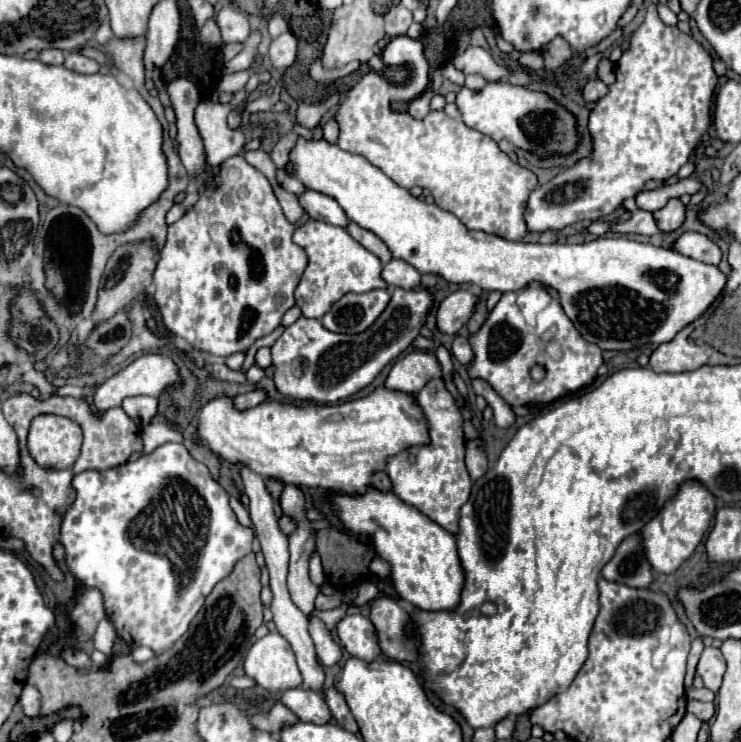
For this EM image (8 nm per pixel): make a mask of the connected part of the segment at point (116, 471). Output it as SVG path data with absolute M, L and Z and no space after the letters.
M165 443L165 445L157 447L151 455L141 455L135 461L129 461L125 465L119 465L119 467L113 467L113 469L107 469L107 471L83 471L83 473L75 475L73 487L77 491L77 497L75 497L75 503L65 513L63 525L61 525L61 543L65 547L69 571L83 585L95 587L103 593L107 617L115 625L117 635L123 637L131 647L145 645L145 647L151 647L155 653L169 649L187 631L189 623L199 613L201 605L205 603L205 597L213 591L213 587L221 579L225 579L233 571L233 565L241 557L245 557L245 553L249 553L251 547L253 547L255 533L253 533L251 527L243 527L239 523L239 519L235 517L235 513L229 505L229 493L211 477L207 465L203 465L203 463L199 463L191 457L191 453L187 451L187 447L183 443Z

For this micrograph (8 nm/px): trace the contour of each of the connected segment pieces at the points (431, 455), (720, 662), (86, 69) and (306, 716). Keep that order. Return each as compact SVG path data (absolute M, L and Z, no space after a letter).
M443 379L427 381L425 387L415 395L415 405L423 411L431 441L429 445L411 447L389 457L385 471L393 483L393 493L401 501L419 509L423 515L441 525L445 531L455 533L459 507L465 505L471 493L471 479L465 469L463 417Z
M705 647L697 665L697 675L703 679L705 687L711 691L719 691L723 673L725 673L725 659L721 651L715 647Z
M67 53L63 65L77 73L97 73L99 71L99 63L81 55L81 53Z
M303 687L287 689L287 691L283 691L279 701L289 711L293 711L301 721L323 725L331 719L331 711L329 711L325 699L311 689L303 689Z

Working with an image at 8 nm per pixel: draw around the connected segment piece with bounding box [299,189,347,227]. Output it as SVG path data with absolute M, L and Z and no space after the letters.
M307 189L299 195L299 203L311 219L325 221L325 223L339 225L339 227L347 225L347 217L345 217L343 209L339 207L339 203L327 195L323 195L323 193Z

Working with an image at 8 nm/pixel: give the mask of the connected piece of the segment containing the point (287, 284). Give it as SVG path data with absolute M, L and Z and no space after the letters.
M241 155L223 161L223 163L221 163L221 171L219 171L215 183L213 183L211 187L207 187L205 191L199 193L199 201L195 203L195 207L193 207L189 213L185 213L177 223L169 225L167 243L165 243L165 247L163 247L163 251L161 251L157 269L155 269L155 273L153 273L155 303L157 303L157 307L159 307L161 315L163 315L165 327L167 327L173 335L183 337L183 339L185 339L189 345L193 345L195 349L201 349L201 351L205 351L205 353L209 353L209 355L213 355L213 357L229 357L229 355L233 355L233 353L237 353L237 351L247 351L247 349L255 343L255 339L259 339L259 337L271 333L275 327L279 327L283 313L295 305L293 291L295 291L295 287L297 287L297 283L299 283L299 279L301 279L301 273L303 273L305 265L307 265L307 255L305 255L305 251L303 251L301 247L297 247L297 245L293 243L293 239L291 239L293 231L295 231L295 225L285 219L285 215L283 215L283 211L281 211L281 205L279 205L279 201L277 201L277 197L275 197L275 193L273 193L271 183L269 183L269 179L267 179L261 171L257 171L253 165L249 165Z

